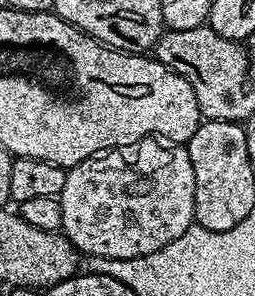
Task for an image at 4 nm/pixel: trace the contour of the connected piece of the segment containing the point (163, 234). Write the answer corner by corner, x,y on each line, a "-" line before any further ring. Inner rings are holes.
146,139
138,141
132,153
133,157
128,157
130,154
125,151
106,151
87,158
65,174
59,198
63,211
61,229
82,254
120,261
146,257
151,251
159,251
159,247
167,247
167,243
179,239
179,235
194,224
195,171
191,167
188,148
177,143

